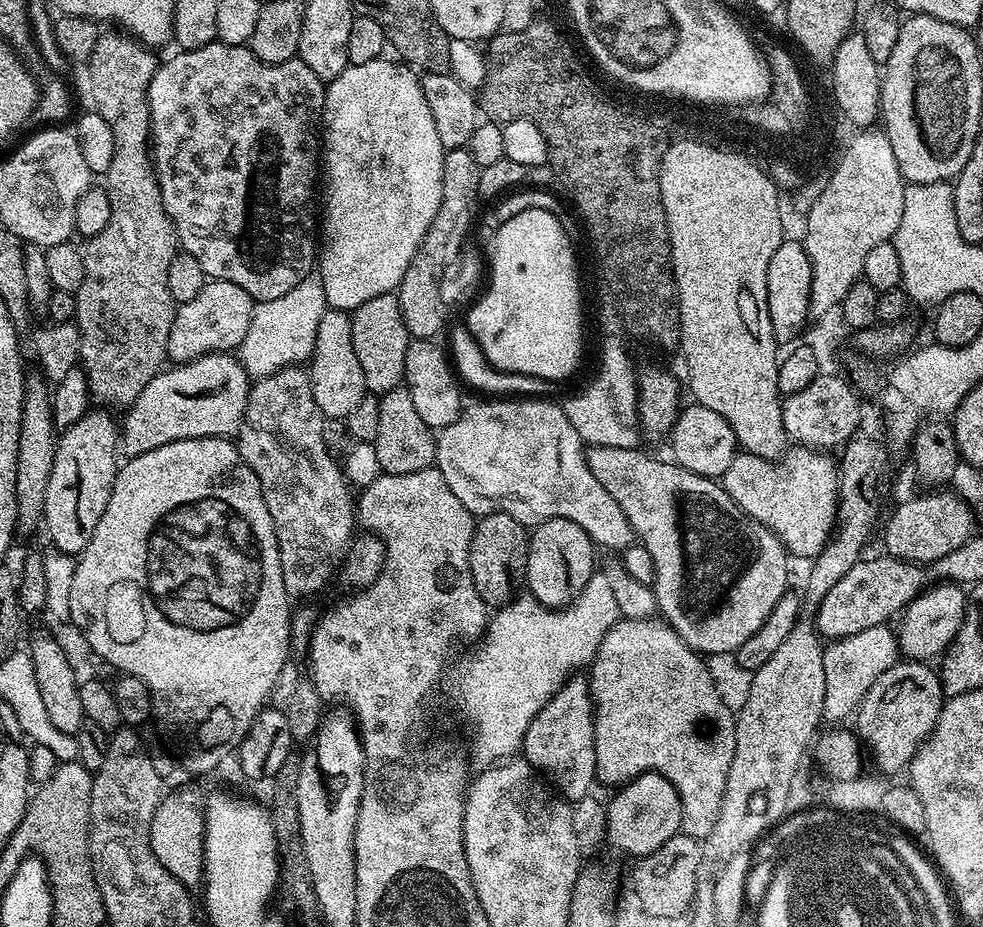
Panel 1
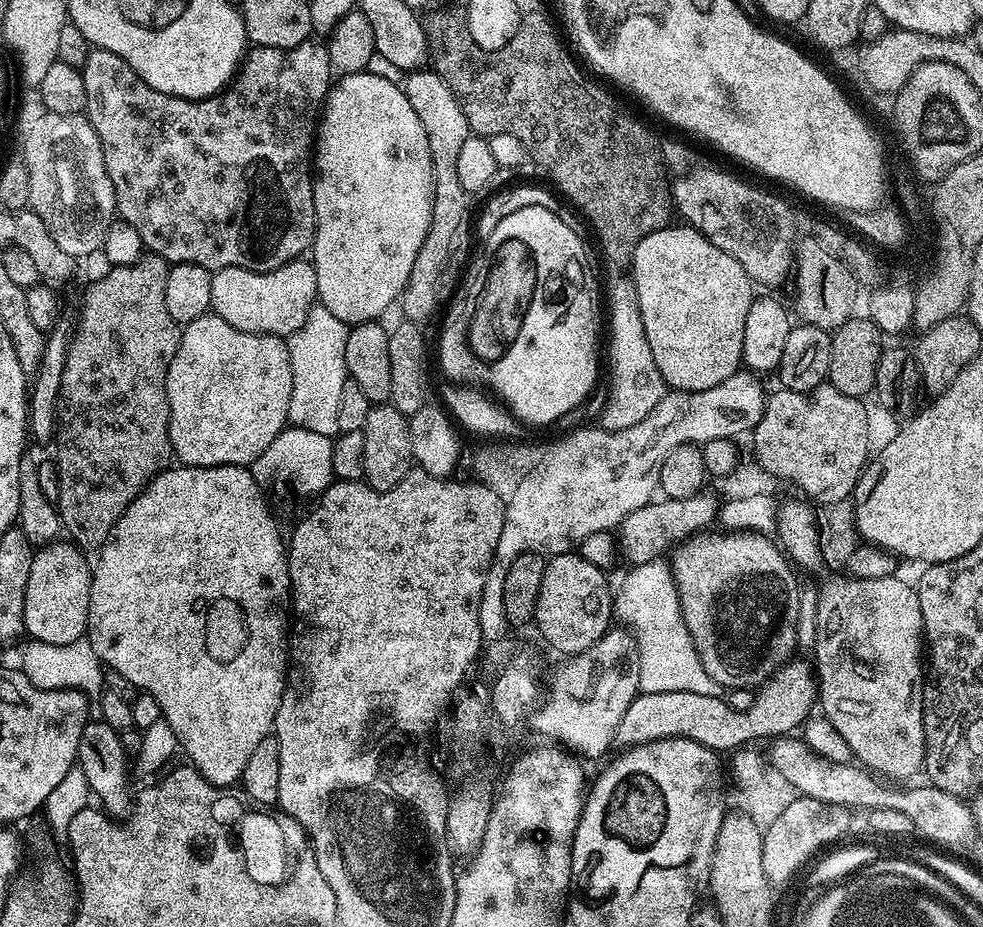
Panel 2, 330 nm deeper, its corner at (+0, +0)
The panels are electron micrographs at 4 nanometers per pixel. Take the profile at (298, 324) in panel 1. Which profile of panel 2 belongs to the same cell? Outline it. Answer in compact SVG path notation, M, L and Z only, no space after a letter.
M317 304L302 327L287 339L292 376L288 417L295 427L331 437L340 432L338 411L347 380L345 346L348 329L330 310Z

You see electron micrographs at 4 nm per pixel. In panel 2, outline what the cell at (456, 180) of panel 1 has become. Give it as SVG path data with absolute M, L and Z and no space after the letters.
M412 70L407 73L408 76L402 80L402 87L406 98L410 98L410 106L414 106L414 114L418 114L418 122L422 122L422 130L426 130L426 138L430 146L430 162L432 163L432 221L430 222L430 230L426 234L426 242L422 242L422 250L418 250L418 258L414 258L414 266L410 270L410 278L406 278L406 286L404 287L404 295L400 297L399 307L404 307L404 312L409 321L425 322L436 312L436 307L440 304L442 293L440 290L440 279L442 278L442 270L446 269L447 262L444 256L451 256L454 246L460 246L464 240L464 235L470 232L470 224L468 228L468 200L470 194L466 190L462 190L462 185L458 183L458 154L462 150L462 146L466 143L468 137L468 123L466 122L466 114L462 114L462 106L458 106L458 102L454 98L454 94L450 94L450 86L446 86L446 82L442 82L442 78L438 73L431 70Z

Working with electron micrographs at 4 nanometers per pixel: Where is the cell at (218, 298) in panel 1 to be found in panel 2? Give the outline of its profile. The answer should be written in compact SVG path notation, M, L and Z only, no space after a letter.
M308 258L291 260L269 272L221 268L212 272L211 311L230 322L234 330L289 338L302 327L307 315L318 304L317 290L318 278L312 261Z

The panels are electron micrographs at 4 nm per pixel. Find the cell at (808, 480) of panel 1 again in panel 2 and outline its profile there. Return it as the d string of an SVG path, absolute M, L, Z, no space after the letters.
M702 490L695 496L682 500L657 499L651 504L626 514L626 518L621 522L618 529L619 555L623 559L625 556L629 560L627 563L632 566L661 559L667 548L669 550L675 549L689 538L703 533L707 529L704 527L711 520L715 521L717 516L718 500L715 500L708 493L708 490Z

